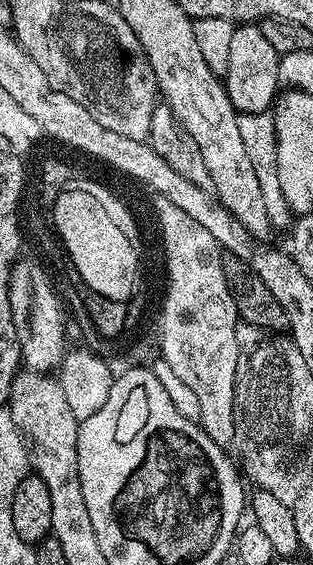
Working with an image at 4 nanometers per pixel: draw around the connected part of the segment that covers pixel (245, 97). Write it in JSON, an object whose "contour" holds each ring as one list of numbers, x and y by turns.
{"contour":[[250,22,236,25,228,47,227,74,223,77,228,100,239,114,266,113,276,101,279,92,280,56,264,37,260,25]]}

